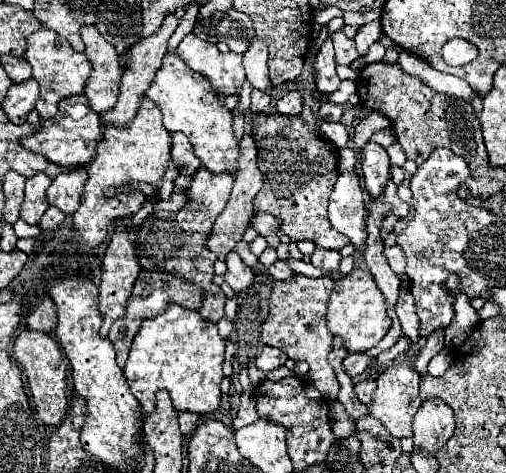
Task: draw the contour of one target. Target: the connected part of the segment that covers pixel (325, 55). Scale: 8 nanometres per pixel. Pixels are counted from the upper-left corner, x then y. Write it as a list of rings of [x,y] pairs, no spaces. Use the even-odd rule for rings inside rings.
[[[328,36],[322,50],[316,54],[314,58],[314,82],[318,92],[322,94],[332,94],[338,90],[340,86],[340,78],[336,74],[336,62],[334,62],[334,48],[332,48],[332,41]]]

